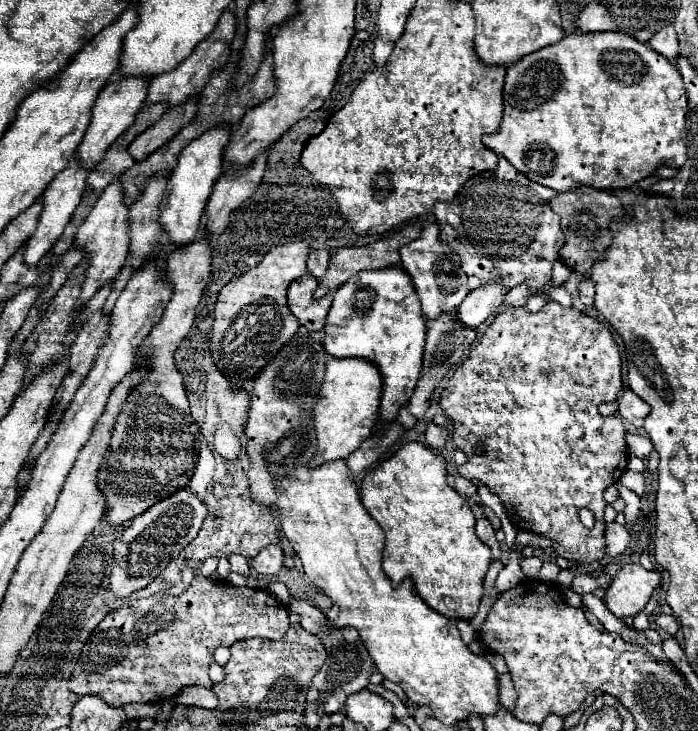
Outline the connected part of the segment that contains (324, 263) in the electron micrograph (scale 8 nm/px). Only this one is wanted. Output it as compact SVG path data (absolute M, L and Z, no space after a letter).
M312 251L308 257L308 273L322 279L328 269L328 259L330 259L328 251Z

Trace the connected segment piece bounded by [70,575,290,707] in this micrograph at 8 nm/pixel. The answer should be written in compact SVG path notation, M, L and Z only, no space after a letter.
M196 575L190 587L178 595L152 595L144 599L130 601L114 611L110 611L100 625L90 633L80 659L76 661L70 691L76 693L76 699L94 693L102 697L108 705L126 705L126 703L164 703L176 697L184 687L200 685L212 687L208 677L208 667L212 663L212 653L216 647L230 647L236 641L262 637L278 641L290 629L290 619L286 607L266 589L236 587L226 581L214 581L204 575Z

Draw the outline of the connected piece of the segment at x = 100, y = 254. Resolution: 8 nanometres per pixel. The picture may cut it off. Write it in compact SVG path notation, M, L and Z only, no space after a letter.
M116 177L104 189L104 193L96 201L90 215L84 219L84 225L78 229L74 245L80 247L86 253L86 257L90 259L90 267L88 267L86 279L82 283L82 295L80 295L80 301L78 301L80 307L84 307L88 303L88 299L96 293L98 287L102 287L108 279L114 279L118 275L118 271L122 269L122 265L126 261L126 255L128 255L128 247L130 247L128 211L130 209L124 203L124 193L122 193L122 179Z

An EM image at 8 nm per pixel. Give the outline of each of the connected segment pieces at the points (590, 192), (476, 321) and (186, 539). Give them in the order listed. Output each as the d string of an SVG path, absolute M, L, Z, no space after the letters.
M582 185L572 191L558 193L554 199L550 199L550 207L560 217L560 227L566 237L566 243L560 249L560 261L572 271L588 273L592 267L592 261L598 259L606 247L610 247L612 237L610 237L608 225L612 217L624 215L620 199L612 191Z
M498 281L482 285L466 295L462 305L458 307L458 317L464 325L478 327L492 313L498 311L498 307L504 303L504 297L506 297L506 291Z
M186 485L174 495L160 499L148 511L134 517L134 521L128 521L122 535L114 541L114 565L110 571L110 589L114 595L126 597L156 579L156 575L160 575L160 571L166 569L166 565L198 535L206 515L206 503Z

